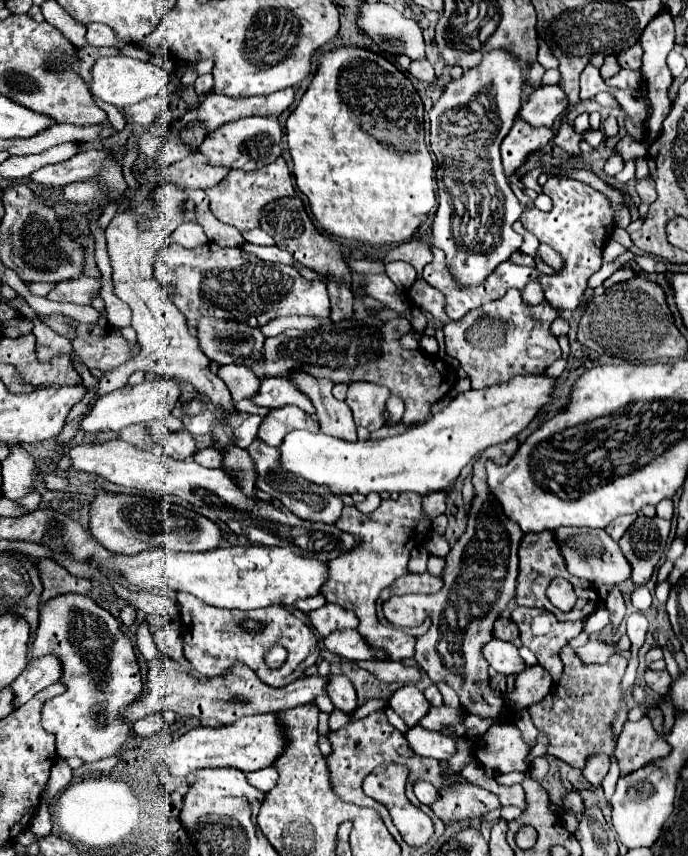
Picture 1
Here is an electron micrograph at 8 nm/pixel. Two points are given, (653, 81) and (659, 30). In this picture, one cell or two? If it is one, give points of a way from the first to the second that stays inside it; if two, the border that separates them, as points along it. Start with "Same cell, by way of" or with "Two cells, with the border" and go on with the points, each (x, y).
Same cell, by way of (652, 80)

